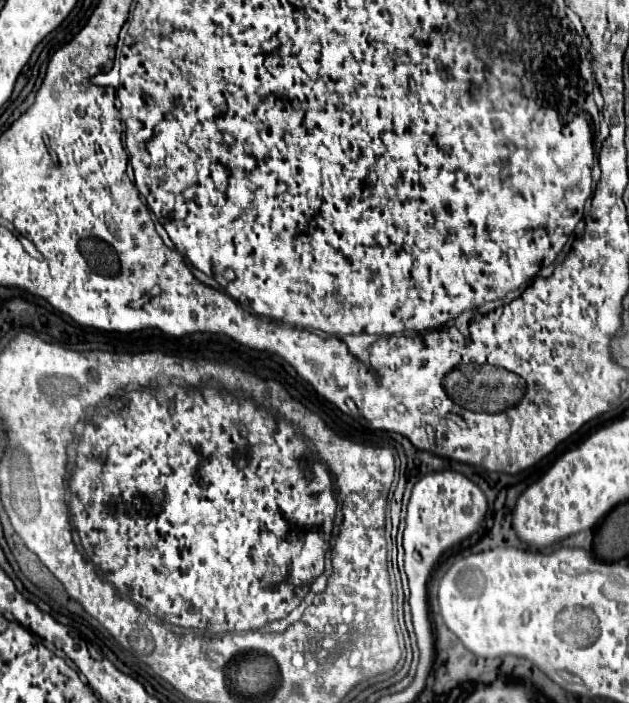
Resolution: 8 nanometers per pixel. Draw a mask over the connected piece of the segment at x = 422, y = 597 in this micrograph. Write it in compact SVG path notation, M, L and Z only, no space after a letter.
M453 469L431 471L415 483L407 505L403 531L404 571L409 577L409 589L411 589L409 605L411 605L415 633L431 633L429 607L427 607L427 579L435 561L445 549L463 541L473 531L477 531L485 511L487 511L487 499L483 491L463 473L457 473Z

